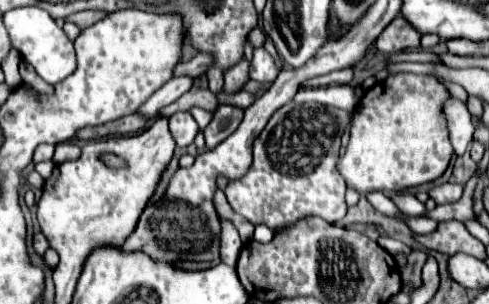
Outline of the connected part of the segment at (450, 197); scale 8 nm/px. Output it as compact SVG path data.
M446 183L446 185L440 185L440 187L432 187L428 191L428 195L438 203L454 203L456 201L456 195L462 195L462 187L460 185L454 185L454 183Z

